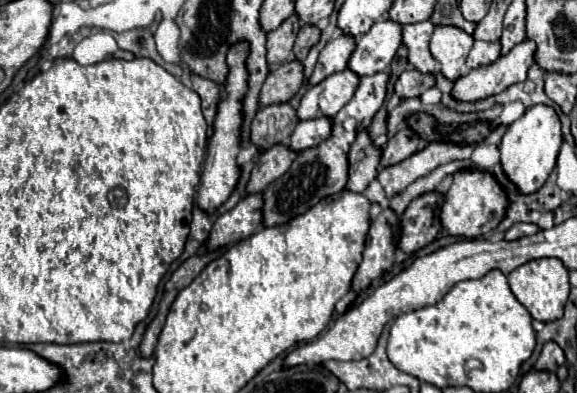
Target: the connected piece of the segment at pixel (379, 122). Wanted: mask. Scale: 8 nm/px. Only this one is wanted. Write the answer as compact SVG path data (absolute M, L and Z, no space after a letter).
M384 108L376 112L376 116L374 116L374 120L372 120L370 128L368 128L368 136L370 136L372 140L374 140L376 136L380 136L380 134L386 134L386 110L384 110Z

